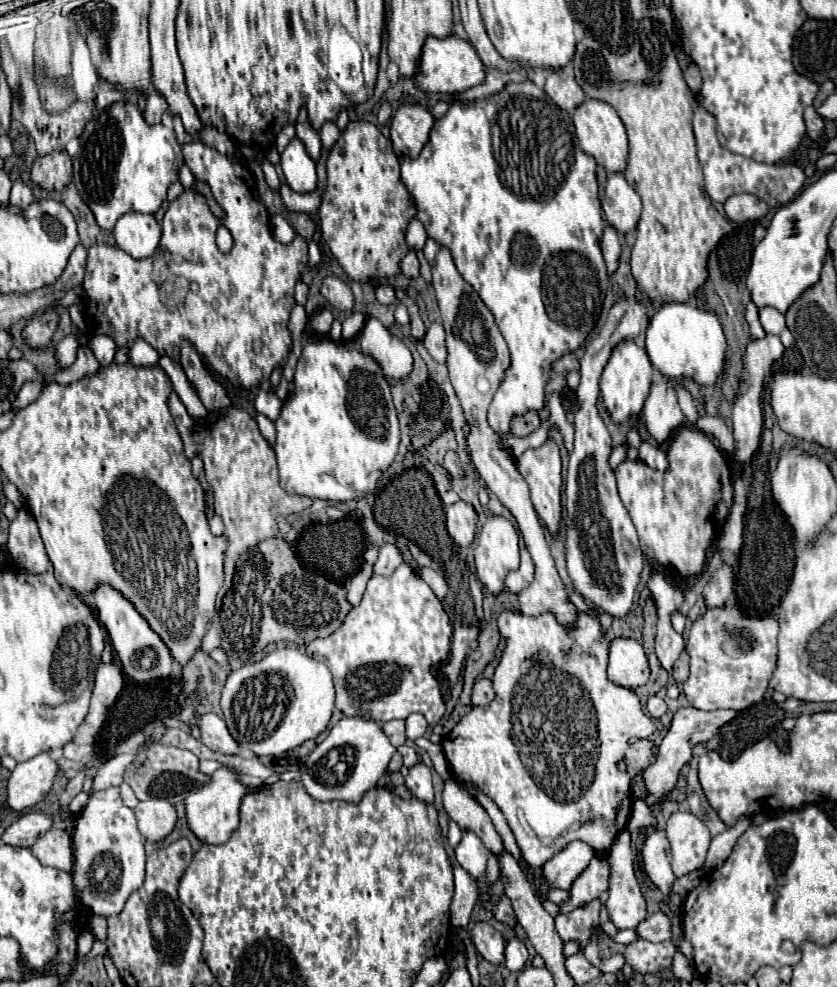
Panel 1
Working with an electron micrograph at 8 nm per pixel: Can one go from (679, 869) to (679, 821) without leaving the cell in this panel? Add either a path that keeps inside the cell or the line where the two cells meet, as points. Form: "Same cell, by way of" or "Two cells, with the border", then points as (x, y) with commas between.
Same cell, by way of (678, 848)

